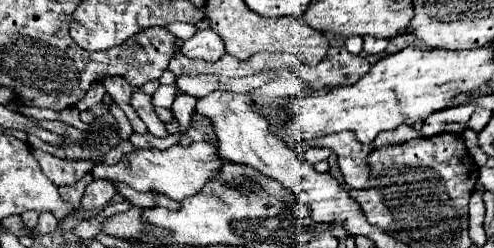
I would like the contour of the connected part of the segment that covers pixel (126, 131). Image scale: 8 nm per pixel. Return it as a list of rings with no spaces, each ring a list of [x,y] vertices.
[[[113,103],[111,105],[110,113],[118,122],[119,136],[122,139],[125,140],[128,139],[134,133],[134,130],[129,120],[127,119],[125,113],[121,110],[121,108],[116,103]]]

